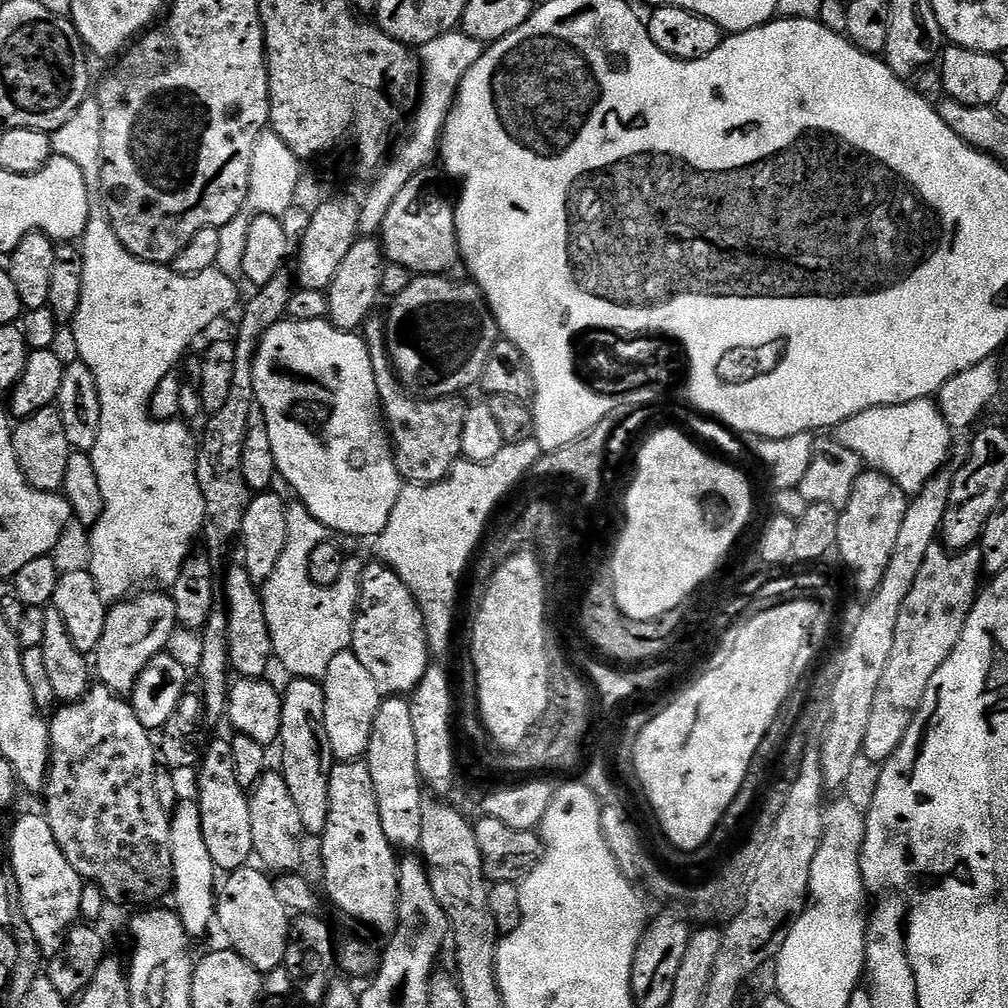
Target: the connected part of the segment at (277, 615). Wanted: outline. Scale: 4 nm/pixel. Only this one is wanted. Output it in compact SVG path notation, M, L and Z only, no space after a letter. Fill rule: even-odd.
M301 502L288 504L288 537L286 550L278 558L274 574L262 585L266 622L270 626L270 638L275 659L292 678L323 681L330 662L338 654L349 651L356 610L360 602L359 587L327 588L315 584L310 578L310 554L314 546L329 539L329 529Z

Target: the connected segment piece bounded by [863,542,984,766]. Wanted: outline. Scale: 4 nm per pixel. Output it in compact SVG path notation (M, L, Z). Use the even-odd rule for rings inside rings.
M937 542L926 550L922 570L918 570L918 578L914 578L914 586L910 586L910 594L906 594L902 602L894 629L894 647L890 650L882 682L878 682L878 694L874 694L874 710L870 710L863 755L869 756L876 766L883 765L894 750L898 750L910 722L920 709L930 678L934 678L938 666L942 666L942 662L950 658L954 646L958 646L962 626L966 626L966 618L981 591L983 572L984 559L979 547L953 552Z

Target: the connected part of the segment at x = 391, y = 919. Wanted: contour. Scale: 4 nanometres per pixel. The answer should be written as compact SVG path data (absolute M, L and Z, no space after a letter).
M363 759L333 763L323 828L320 856L324 859L324 888L329 898L366 927L383 934L392 933L400 917L400 860L397 849L386 838L386 830L382 830L374 778L370 778Z

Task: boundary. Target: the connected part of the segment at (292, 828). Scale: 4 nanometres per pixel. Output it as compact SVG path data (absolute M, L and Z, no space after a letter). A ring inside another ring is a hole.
M265 771L256 783L256 787L251 789L248 805L250 806L250 826L254 833L252 851L255 859L257 861L260 859L259 863L265 869L276 874L299 869L300 859L304 856L306 817L301 812L298 802L294 802L294 794L290 792L290 786L286 782L283 771Z

